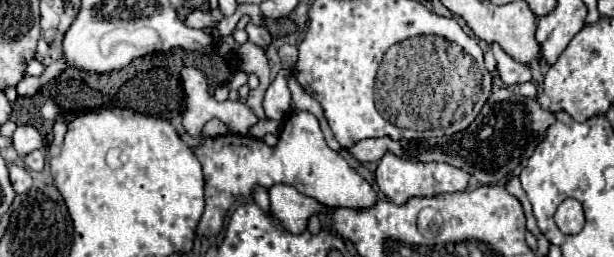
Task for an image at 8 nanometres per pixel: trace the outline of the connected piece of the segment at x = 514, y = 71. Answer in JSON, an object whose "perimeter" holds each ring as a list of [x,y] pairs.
{"perimeter":[[[497,43],[493,45],[493,53],[495,53],[495,59],[497,59],[497,71],[499,71],[505,85],[519,85],[519,83],[531,81],[529,67],[511,59]]]}

